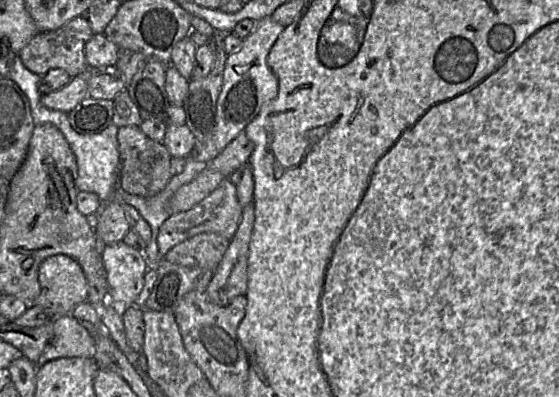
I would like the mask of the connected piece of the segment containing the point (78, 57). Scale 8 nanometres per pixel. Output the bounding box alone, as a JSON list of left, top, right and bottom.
[17,16,93,77]

